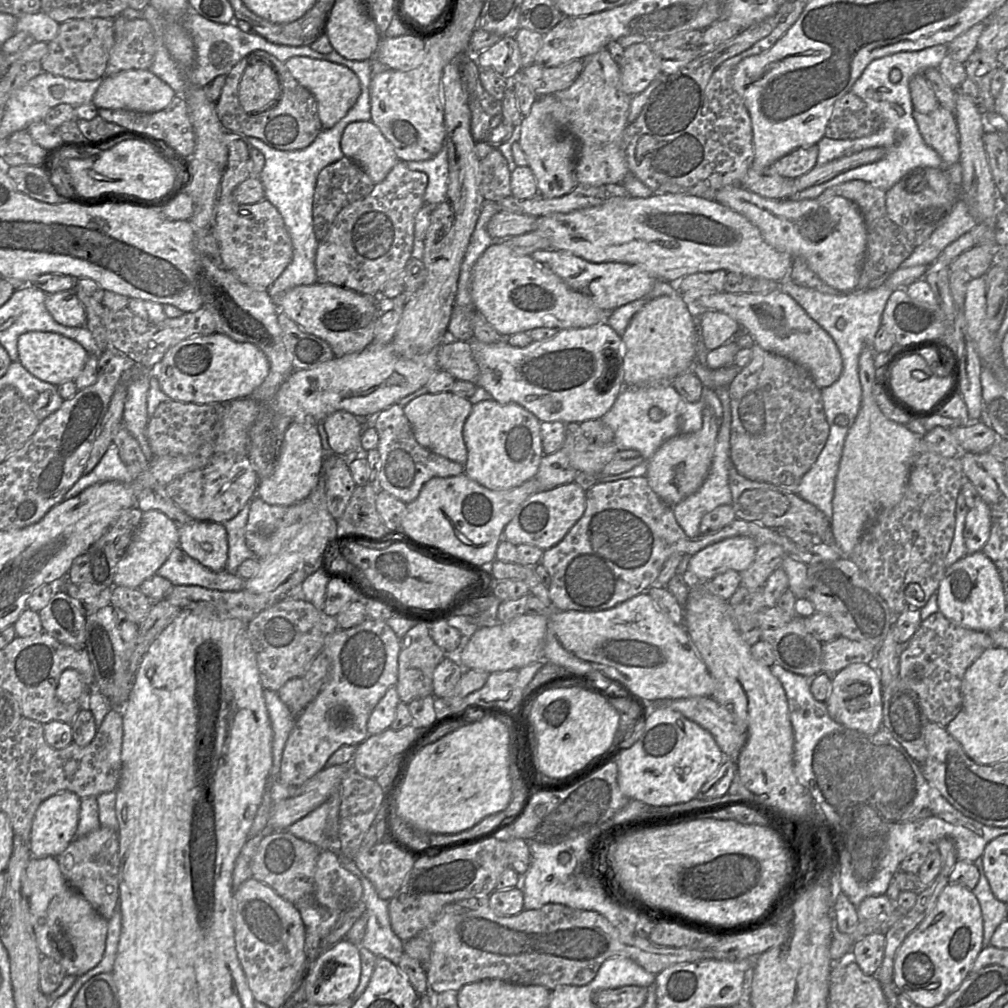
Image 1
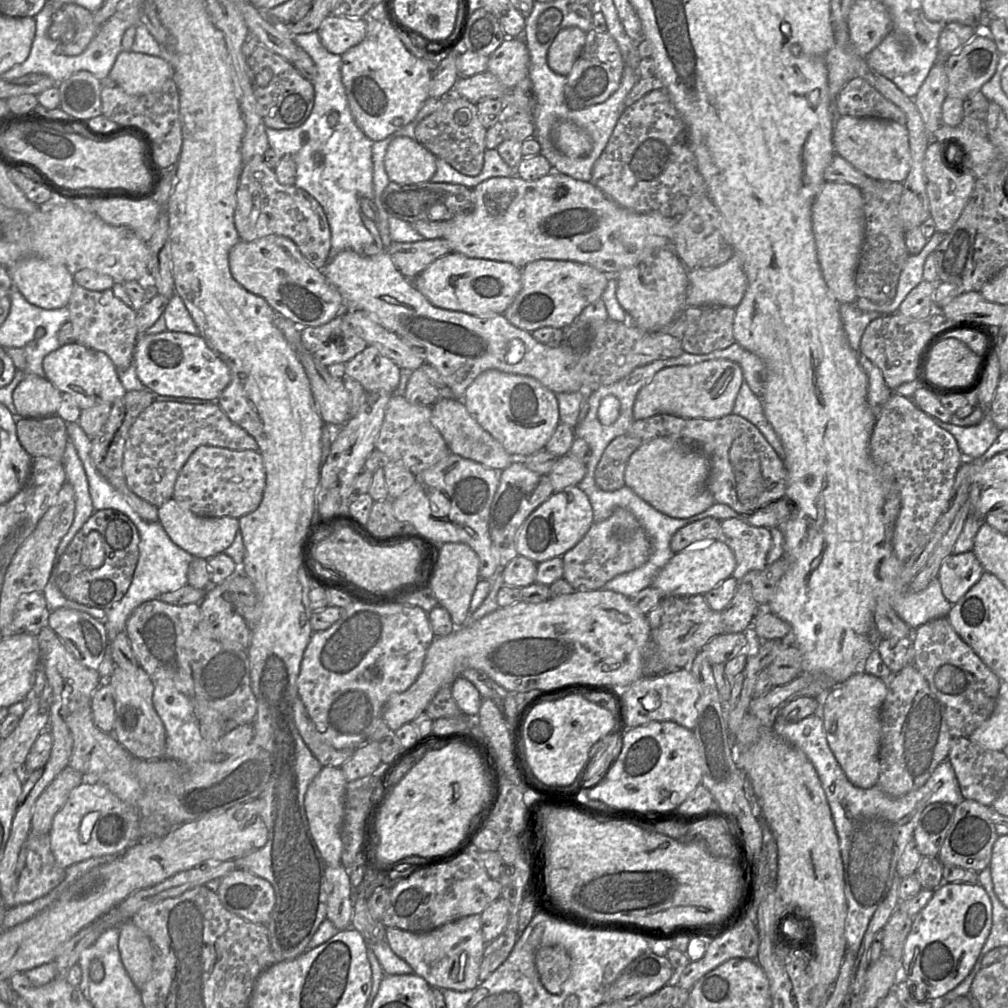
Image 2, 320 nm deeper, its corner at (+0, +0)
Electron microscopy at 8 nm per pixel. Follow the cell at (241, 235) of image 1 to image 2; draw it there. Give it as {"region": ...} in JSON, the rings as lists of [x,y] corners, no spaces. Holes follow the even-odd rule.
{"region":[[[254,156],[243,165],[236,200],[234,220],[241,240],[251,242],[268,235],[285,236],[295,243],[305,259],[315,268],[321,270],[329,261],[331,233],[323,208],[306,191],[295,185],[281,184],[276,178],[274,169],[264,162],[263,156]]]}

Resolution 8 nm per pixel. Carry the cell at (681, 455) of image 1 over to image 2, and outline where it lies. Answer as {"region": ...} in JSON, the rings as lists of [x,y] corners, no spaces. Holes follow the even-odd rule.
{"region":[[[655,438],[630,456],[625,469],[625,485],[659,512],[676,519],[702,513],[716,502],[708,488],[710,463],[697,447],[672,438]]]}

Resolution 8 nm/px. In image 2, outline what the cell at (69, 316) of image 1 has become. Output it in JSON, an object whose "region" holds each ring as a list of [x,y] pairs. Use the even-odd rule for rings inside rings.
{"region":[[[39,257],[24,258],[10,268],[13,289],[18,290],[30,303],[46,310],[66,307],[70,300],[74,280],[71,271],[62,264],[52,264]]]}

